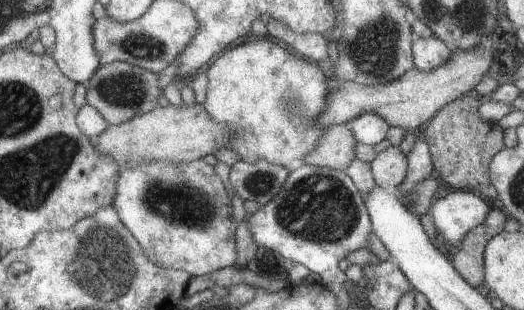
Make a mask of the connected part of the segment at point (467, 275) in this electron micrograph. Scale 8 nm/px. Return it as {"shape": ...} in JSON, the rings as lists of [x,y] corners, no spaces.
{"shape":[[[494,204],[484,223],[470,230],[458,246],[448,245],[447,253],[451,256],[452,265],[473,288],[485,285],[483,253],[486,244],[495,235],[505,231],[507,219],[508,215]]]}

